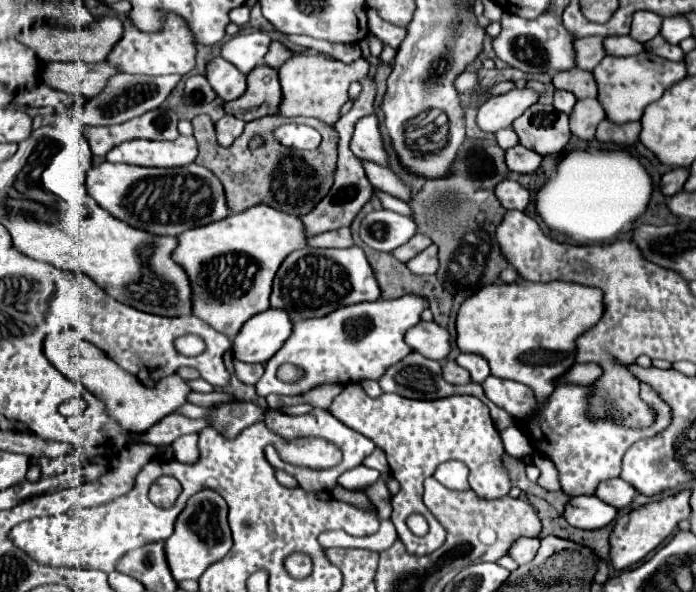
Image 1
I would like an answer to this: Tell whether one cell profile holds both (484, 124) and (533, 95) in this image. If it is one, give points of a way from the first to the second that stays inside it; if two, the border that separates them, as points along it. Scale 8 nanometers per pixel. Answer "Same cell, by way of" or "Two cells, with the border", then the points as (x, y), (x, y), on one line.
Same cell, by way of (508, 105)

